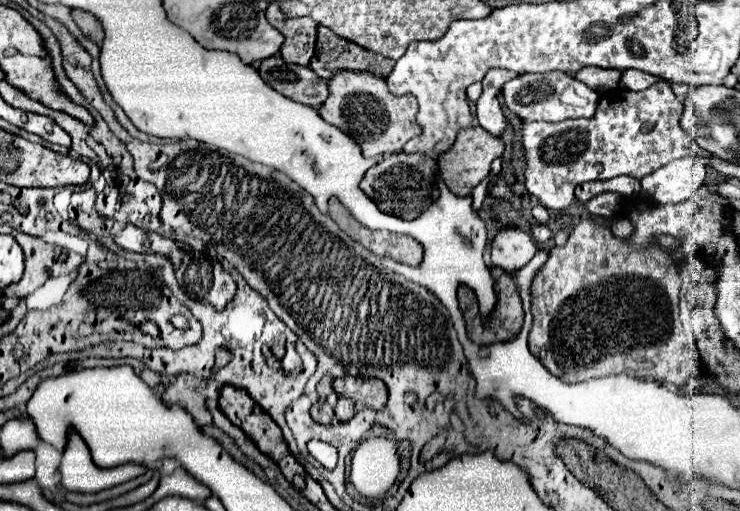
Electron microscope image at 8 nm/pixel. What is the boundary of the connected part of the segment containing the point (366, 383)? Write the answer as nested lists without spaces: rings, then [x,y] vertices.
[[[346,375],[344,379],[334,381],[334,389],[340,397],[350,397],[354,403],[370,407],[370,409],[382,409],[388,399],[388,389],[380,379],[364,379],[364,377],[352,377]]]

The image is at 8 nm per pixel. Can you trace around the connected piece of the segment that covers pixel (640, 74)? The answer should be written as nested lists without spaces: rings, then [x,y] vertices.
[[[628,69],[628,71],[622,71],[620,85],[624,85],[626,89],[632,89],[632,91],[644,91],[644,89],[652,87],[657,81],[658,77],[652,77],[648,73],[644,73],[644,71]]]

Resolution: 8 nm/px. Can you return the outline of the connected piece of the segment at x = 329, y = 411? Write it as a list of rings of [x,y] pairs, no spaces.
[[[314,403],[310,413],[312,419],[322,425],[329,425],[334,419],[333,408],[330,405],[326,405],[326,403]]]

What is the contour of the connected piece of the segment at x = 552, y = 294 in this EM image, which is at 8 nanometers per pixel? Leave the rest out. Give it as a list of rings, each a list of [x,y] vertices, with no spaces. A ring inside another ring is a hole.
[[[590,217],[580,219],[572,229],[568,243],[550,249],[546,263],[530,285],[532,329],[528,335],[528,347],[552,375],[566,383],[606,377],[608,371],[620,371],[634,373],[636,377],[648,375],[660,383],[668,381],[680,387],[690,379],[700,363],[698,349],[694,363],[696,339],[680,319],[680,285],[680,267],[666,251],[660,251],[658,247],[632,251],[632,247],[616,239],[604,223],[596,223]],[[588,263],[594,265],[594,273],[588,273]]]

